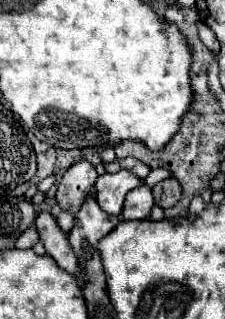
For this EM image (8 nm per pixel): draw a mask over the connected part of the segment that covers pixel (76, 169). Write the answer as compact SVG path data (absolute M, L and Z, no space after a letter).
M78 161L72 165L64 175L56 189L56 201L62 209L80 209L80 201L88 193L94 193L94 181L96 181L96 169L88 161Z

